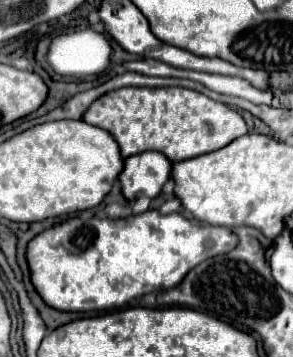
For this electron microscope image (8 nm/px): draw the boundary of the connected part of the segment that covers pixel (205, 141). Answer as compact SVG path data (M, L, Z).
M120 88L100 96L88 108L84 122L110 132L120 144L124 158L156 150L172 162L220 150L248 132L244 118L236 110L186 88Z

